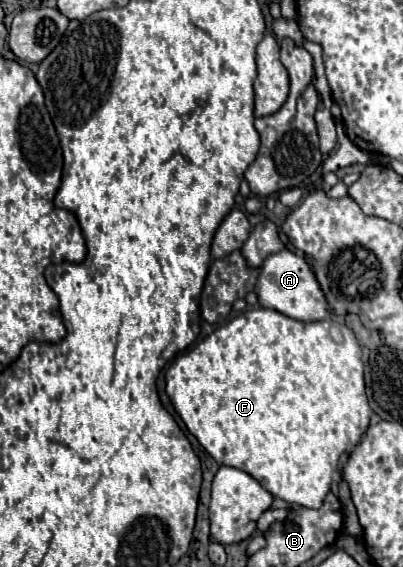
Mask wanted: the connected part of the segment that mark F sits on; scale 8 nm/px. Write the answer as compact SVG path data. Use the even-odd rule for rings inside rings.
M252 308L252 310L242 312L238 318L230 320L228 324L220 326L218 330L214 330L206 340L202 340L190 352L176 358L172 362L172 366L168 368L168 372L166 372L166 392L172 400L178 416L184 420L186 428L198 438L198 442L204 446L204 450L218 464L234 466L234 468L240 468L240 470L248 472L272 496L282 498L288 504L300 504L300 506L306 506L306 508L320 508L322 502L324 502L324 496L330 492L332 476L338 468L340 454L354 448L360 442L360 438L366 432L368 422L370 422L373 414L370 406L368 406L368 398L366 398L366 390L364 390L364 370L362 370L360 354L362 354L362 350L360 350L360 344L354 338L354 332L348 326L332 320L330 316L326 316L324 320L318 320L318 322L300 322L300 320L284 316L276 310Z

